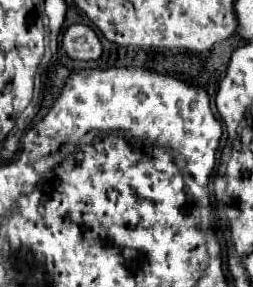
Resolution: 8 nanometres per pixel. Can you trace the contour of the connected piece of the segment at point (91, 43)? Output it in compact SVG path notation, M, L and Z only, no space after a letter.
M83 23L71 25L63 39L61 39L63 51L77 61L95 61L101 57L101 43L95 31Z

